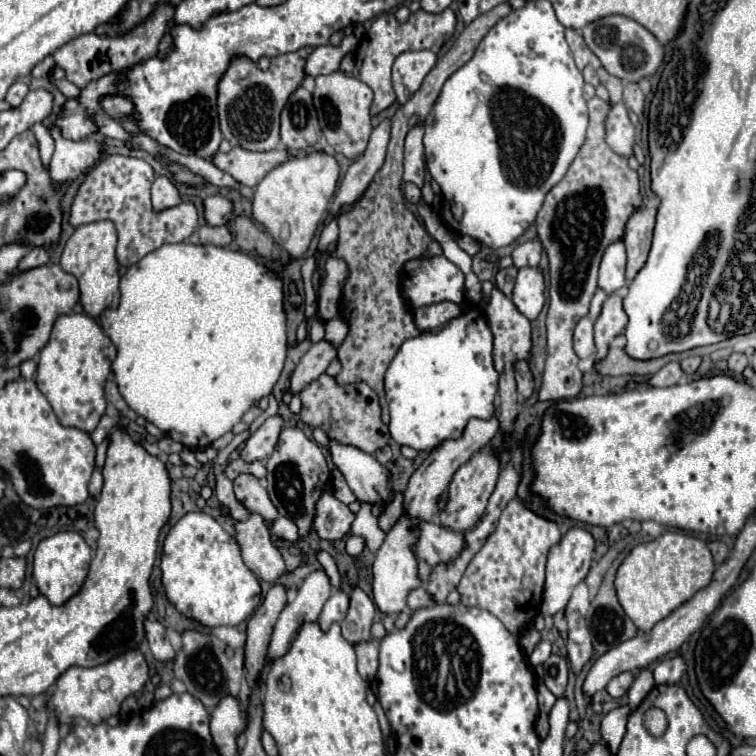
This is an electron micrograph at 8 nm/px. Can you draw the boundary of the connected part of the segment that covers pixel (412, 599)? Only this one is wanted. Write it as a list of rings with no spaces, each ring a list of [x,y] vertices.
[[[420,587],[420,589],[416,589],[416,591],[412,591],[408,595],[408,607],[410,607],[410,611],[420,609],[420,607],[430,607],[430,605],[434,605],[434,599],[432,599],[432,595],[424,587]]]

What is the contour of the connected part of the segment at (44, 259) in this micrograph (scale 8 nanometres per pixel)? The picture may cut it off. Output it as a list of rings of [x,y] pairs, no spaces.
[[[34,247],[18,265],[18,271],[26,271],[26,269],[32,269],[32,267],[40,267],[40,265],[46,265],[50,261],[50,249],[48,247]]]

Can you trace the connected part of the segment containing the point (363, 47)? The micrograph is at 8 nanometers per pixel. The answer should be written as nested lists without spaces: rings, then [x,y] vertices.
[[[444,9],[442,13],[426,13],[416,11],[410,15],[406,23],[398,23],[392,13],[382,13],[374,19],[368,33],[362,37],[360,47],[356,51],[356,57],[362,57],[362,63],[358,67],[358,79],[364,81],[374,91],[374,103],[372,103],[372,115],[384,111],[396,101],[392,81],[390,81],[390,67],[394,59],[408,49],[430,49],[434,53],[440,51],[440,47],[454,35],[456,29],[456,15],[452,9]]]

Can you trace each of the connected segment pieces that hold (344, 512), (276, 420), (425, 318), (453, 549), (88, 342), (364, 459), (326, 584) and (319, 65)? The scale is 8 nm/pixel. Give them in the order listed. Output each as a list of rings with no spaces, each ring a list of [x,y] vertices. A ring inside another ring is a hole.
[[[324,493],[316,503],[314,531],[320,539],[342,539],[348,535],[354,519],[356,515],[348,509],[348,505],[338,501],[332,493]]]
[[[272,415],[268,417],[260,429],[256,433],[252,433],[252,437],[246,441],[244,449],[242,449],[242,459],[244,461],[264,461],[270,451],[274,451],[276,443],[278,443],[278,435],[282,431],[282,425],[284,425],[284,419],[280,415]]]
[[[444,301],[444,303],[434,303],[434,305],[428,305],[422,309],[414,309],[412,317],[420,331],[434,331],[434,329],[442,327],[448,319],[460,315],[460,311],[462,311],[460,305]]]
[[[424,523],[424,531],[420,531],[420,543],[416,543],[416,555],[418,559],[424,559],[428,565],[436,567],[440,563],[454,561],[464,547],[464,533],[442,529],[436,523]]]
[[[86,313],[60,315],[54,323],[50,341],[40,351],[36,385],[50,401],[58,421],[64,427],[76,427],[92,433],[106,411],[104,383],[110,375],[110,363],[116,357],[116,347],[96,323],[96,319]]]
[[[336,441],[330,443],[330,455],[360,503],[382,505],[394,499],[394,491],[388,487],[390,471],[374,455]]]
[[[318,569],[304,579],[304,583],[298,587],[296,599],[284,607],[276,621],[272,641],[268,647],[268,663],[288,651],[302,623],[318,619],[330,593],[330,579],[324,569]]]
[[[346,35],[340,45],[320,45],[316,47],[316,51],[308,57],[306,61],[306,73],[310,77],[316,77],[316,75],[324,75],[324,73],[334,73],[338,71],[342,59],[352,53],[358,45],[358,39],[354,35]]]

